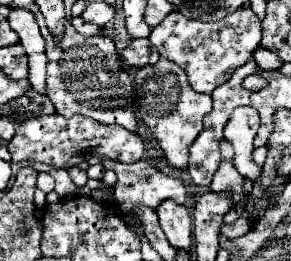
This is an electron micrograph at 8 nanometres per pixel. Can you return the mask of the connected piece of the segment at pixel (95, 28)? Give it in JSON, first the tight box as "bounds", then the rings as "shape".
{"bounds":[73,17,99,35],"shape":[[[73,17],[73,27],[81,33],[81,35],[97,35],[99,33],[99,25],[91,25],[87,23],[83,17]]]}

